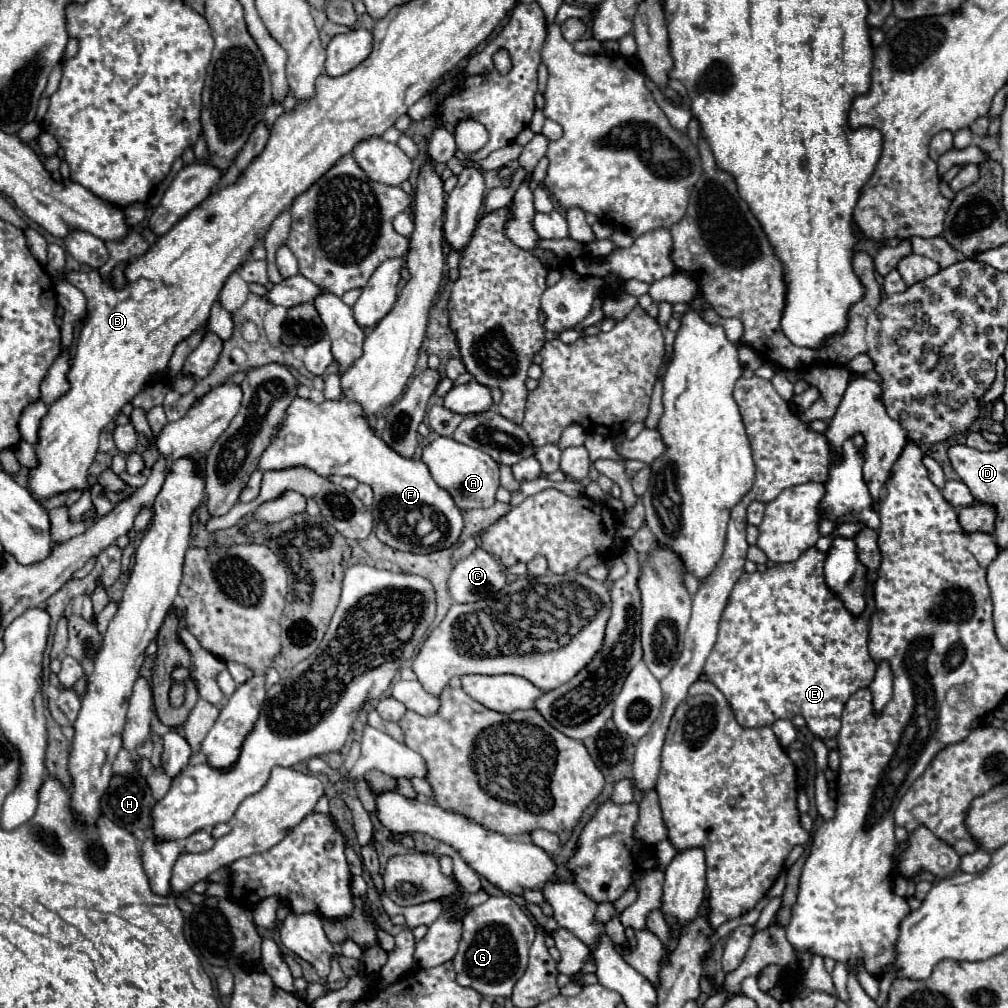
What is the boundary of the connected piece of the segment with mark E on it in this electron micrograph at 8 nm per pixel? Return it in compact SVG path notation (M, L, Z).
M816 548L806 550L796 562L792 564L776 564L774 568L768 568L764 572L744 572L744 576L740 576L740 580L736 582L736 586L732 588L728 606L720 618L720 630L718 630L718 640L704 664L704 672L708 676L708 680L726 696L726 700L730 702L736 720L742 726L748 728L760 728L760 726L770 726L774 720L778 718L794 718L796 714L806 718L806 726L808 730L818 736L818 738L834 738L840 730L840 716L844 710L844 704L848 702L848 698L858 690L858 688L866 688L868 682L872 682L872 674L876 672L876 662L872 660L869 654L868 646L868 622L870 622L870 614L874 610L874 600L872 600L872 590L868 592L868 614L864 614L864 618L860 618L860 622L852 622L852 614L848 614L848 610L844 610L844 606L840 606L840 602L836 602L836 598L832 598L832 590L828 590L828 586L824 586L824 554L818 552Z

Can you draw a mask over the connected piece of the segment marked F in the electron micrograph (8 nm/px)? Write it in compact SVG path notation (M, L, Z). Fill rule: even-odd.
M296 396L290 402L290 406L286 408L284 420L278 426L276 436L272 436L270 446L260 456L258 466L260 466L260 470L286 470L286 468L294 468L294 466L304 466L304 468L320 474L320 476L352 476L358 482L368 484L374 492L372 512L376 518L376 536L384 544L388 544L396 550L402 550L402 552L428 554L432 550L450 548L452 544L456 544L456 540L464 528L462 512L456 508L456 504L452 502L448 492L440 490L440 486L432 480L424 462L400 458L400 454L396 454L392 448L384 446L382 438L374 436L374 432L370 430L366 418L360 418L360 406L352 406L352 402L348 402L346 398L324 400L322 404L314 404L312 400ZM422 520L428 520L428 532L420 530ZM432 530L438 530L438 538L432 544L424 544L422 540Z

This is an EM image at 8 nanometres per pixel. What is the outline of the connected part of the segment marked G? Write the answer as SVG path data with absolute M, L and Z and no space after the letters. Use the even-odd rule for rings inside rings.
M490 896L488 902L474 906L464 918L464 934L458 956L452 960L456 982L460 986L474 988L488 998L508 998L528 966L528 950L534 936L534 924L510 896Z

